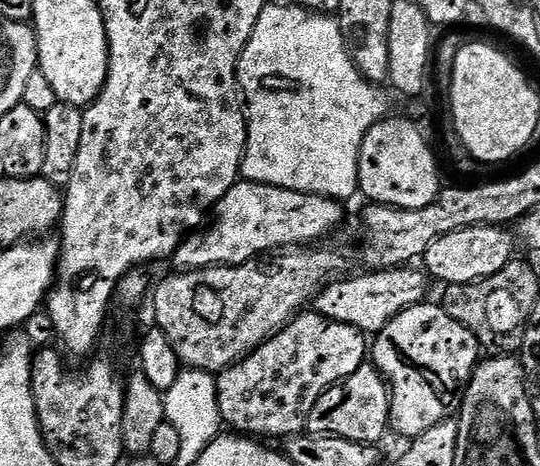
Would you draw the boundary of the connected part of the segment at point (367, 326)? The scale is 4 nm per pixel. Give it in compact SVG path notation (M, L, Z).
M400 266L386 270L367 270L364 276L351 276L348 280L332 279L315 297L314 311L330 320L358 328L364 334L380 332L393 318L397 318L397 314L428 299L429 277L426 271L414 272L413 269L411 266Z

